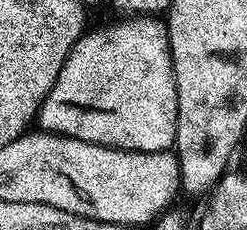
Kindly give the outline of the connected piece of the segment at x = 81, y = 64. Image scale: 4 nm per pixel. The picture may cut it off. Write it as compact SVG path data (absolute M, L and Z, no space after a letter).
M137 16L141 17L129 17L126 21L117 21L114 25L103 26L102 29L90 28L81 34L63 63L63 71L59 71L59 79L55 79L55 85L41 105L39 125L44 132L61 133L64 137L74 137L87 143L108 145L110 149L134 149L137 153L164 153L174 148L177 139L177 84L173 74L173 56L169 50L169 27L164 20L156 21L153 18L156 16Z

